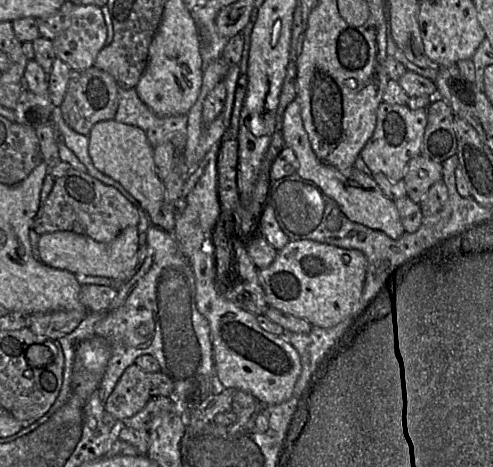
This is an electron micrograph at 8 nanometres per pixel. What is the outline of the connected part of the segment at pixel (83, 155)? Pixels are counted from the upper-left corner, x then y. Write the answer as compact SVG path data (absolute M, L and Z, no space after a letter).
M59 106L53 107L52 120L55 124L55 128L61 134L62 140L66 147L70 149L77 156L79 161L86 167L86 173L100 180L102 183L114 187L120 191L134 206L140 208L138 202L124 189L119 182L101 173L94 167L88 152L88 136L75 132L67 125L63 119Z

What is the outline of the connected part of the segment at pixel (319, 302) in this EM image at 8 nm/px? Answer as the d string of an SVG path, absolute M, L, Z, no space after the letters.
M290 240L268 267L259 270L259 282L269 307L305 319L312 326L330 328L352 315L366 272L367 259L359 250L313 240Z

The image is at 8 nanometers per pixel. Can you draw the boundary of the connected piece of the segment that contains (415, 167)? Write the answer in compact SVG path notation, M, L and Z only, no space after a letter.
M419 155L410 160L404 181L407 197L420 204L428 190L442 180L442 165L426 156Z

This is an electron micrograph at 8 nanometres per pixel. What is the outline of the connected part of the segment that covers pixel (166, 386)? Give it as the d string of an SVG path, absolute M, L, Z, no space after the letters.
M137 365L125 369L110 396L105 410L118 421L125 421L140 412L149 400L173 394L173 380L165 373L145 372Z

